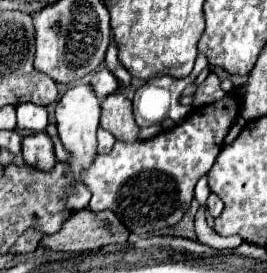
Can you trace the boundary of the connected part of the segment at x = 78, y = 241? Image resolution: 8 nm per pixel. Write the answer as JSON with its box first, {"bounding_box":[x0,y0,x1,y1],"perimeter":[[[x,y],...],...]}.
{"bounding_box":[40,208,128,252],"perimeter":[[[84,208],[76,214],[72,214],[56,234],[42,236],[40,244],[44,248],[56,250],[56,252],[60,252],[60,250],[62,252],[88,252],[88,250],[98,250],[108,244],[124,244],[126,240],[128,240],[128,230],[124,228],[124,224],[120,224],[120,220],[114,216],[114,212],[110,212],[110,210],[92,212],[90,208]]]}

